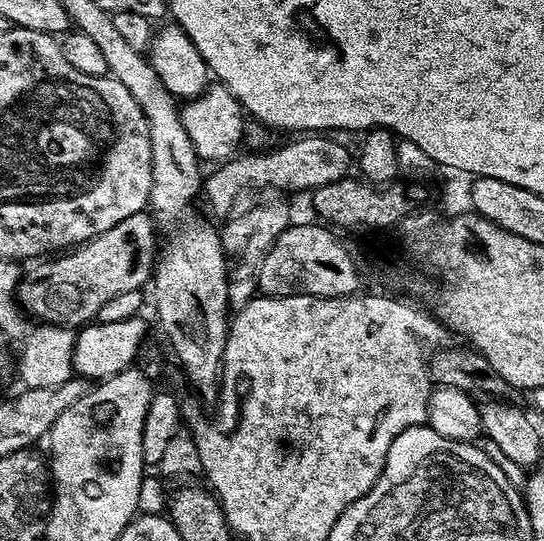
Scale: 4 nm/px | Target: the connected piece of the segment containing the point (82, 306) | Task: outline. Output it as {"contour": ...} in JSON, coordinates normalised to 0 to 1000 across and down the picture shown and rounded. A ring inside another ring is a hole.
{"contour":[[[268,388],[252,392],[156,451],[50,494],[33,521],[29,555],[64,593],[156,603],[178,586],[191,558],[217,543],[267,534],[278,523],[292,464],[294,436],[281,397]]]}

